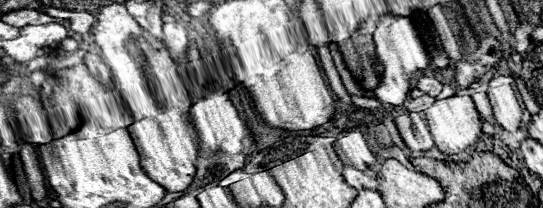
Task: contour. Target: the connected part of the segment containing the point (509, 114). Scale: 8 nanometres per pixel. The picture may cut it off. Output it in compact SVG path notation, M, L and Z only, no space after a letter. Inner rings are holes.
M492 76L488 86L488 98L492 102L492 110L496 116L496 122L508 130L516 132L522 122L522 108L516 96L514 78L512 76Z

